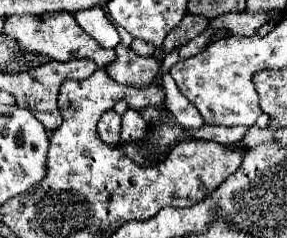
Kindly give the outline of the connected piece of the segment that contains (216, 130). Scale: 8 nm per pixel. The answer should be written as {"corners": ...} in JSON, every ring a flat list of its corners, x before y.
{"corners":[[205,126,201,130,187,130,193,138,197,140,213,140,219,144,237,144,245,138,249,128,241,128,241,126,233,126,233,128,225,128,225,126]]}

